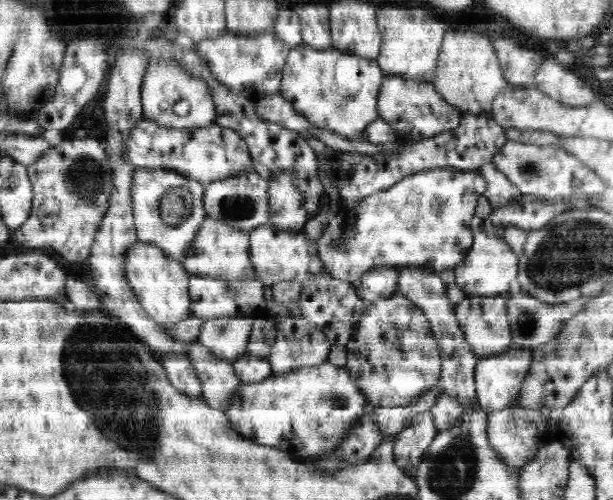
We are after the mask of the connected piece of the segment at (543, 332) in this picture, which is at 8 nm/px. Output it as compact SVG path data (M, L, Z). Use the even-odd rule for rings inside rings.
M526 292L511 294L511 298L507 302L507 314L513 347L532 350L534 347L556 339L562 333L566 322L581 313L582 308L586 306L586 302L588 302L586 298L580 298L560 304L544 303Z

